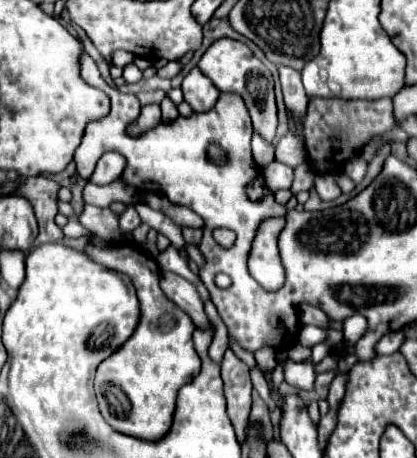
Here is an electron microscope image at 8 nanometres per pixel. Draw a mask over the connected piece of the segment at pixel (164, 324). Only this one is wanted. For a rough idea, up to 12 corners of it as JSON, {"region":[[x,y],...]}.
{"region":[[137,244],[85,254],[127,274],[133,336],[97,368],[99,410],[145,440],[171,426],[199,374],[195,324]]}

